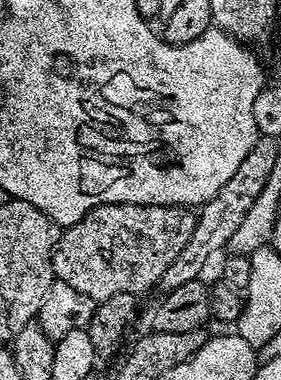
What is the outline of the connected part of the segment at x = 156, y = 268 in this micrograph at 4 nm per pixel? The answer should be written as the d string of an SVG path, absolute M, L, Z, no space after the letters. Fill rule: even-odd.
M104 204L95 210L91 210L83 218L79 218L79 222L68 225L58 235L57 244L53 247L53 275L58 280L67 282L67 286L71 286L75 290L79 290L79 294L87 294L87 298L91 298L95 302L100 302L111 298L111 294L131 294L137 296L150 288L156 289L159 278L163 278L163 270L167 270L167 266L171 266L171 262L175 262L175 258L179 255L179 250L183 250L183 246L187 246L187 238L191 238L191 234L195 230L196 215L190 209L176 208L175 206L151 206L150 204Z

